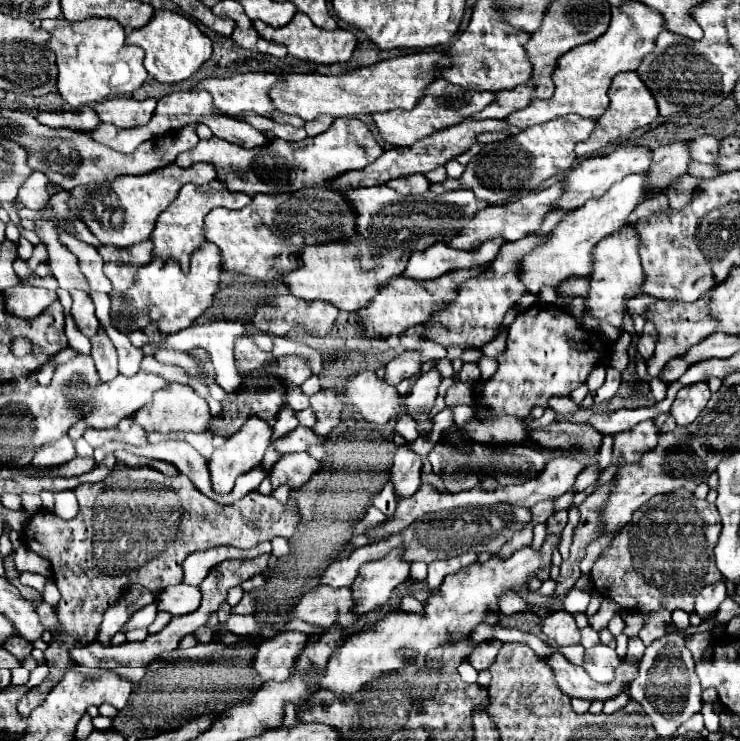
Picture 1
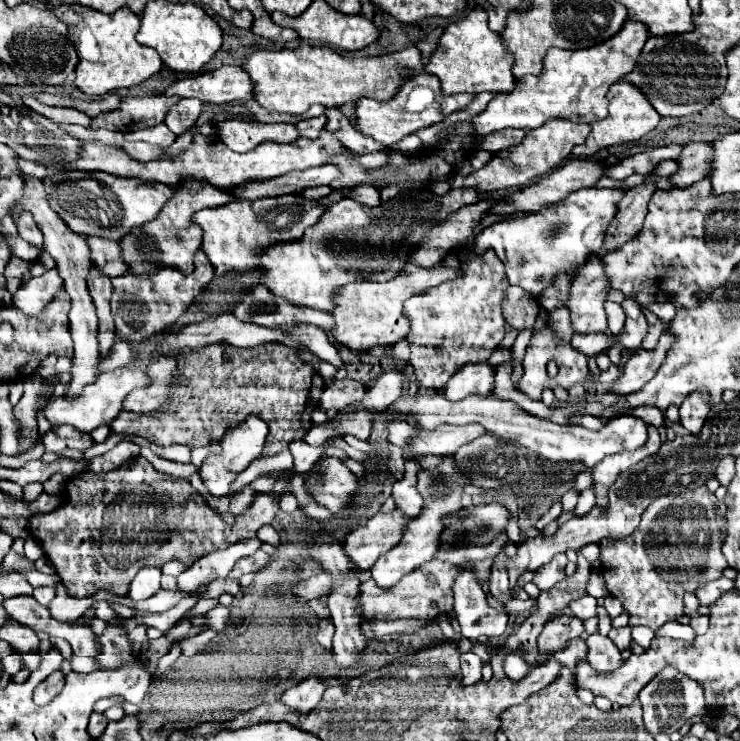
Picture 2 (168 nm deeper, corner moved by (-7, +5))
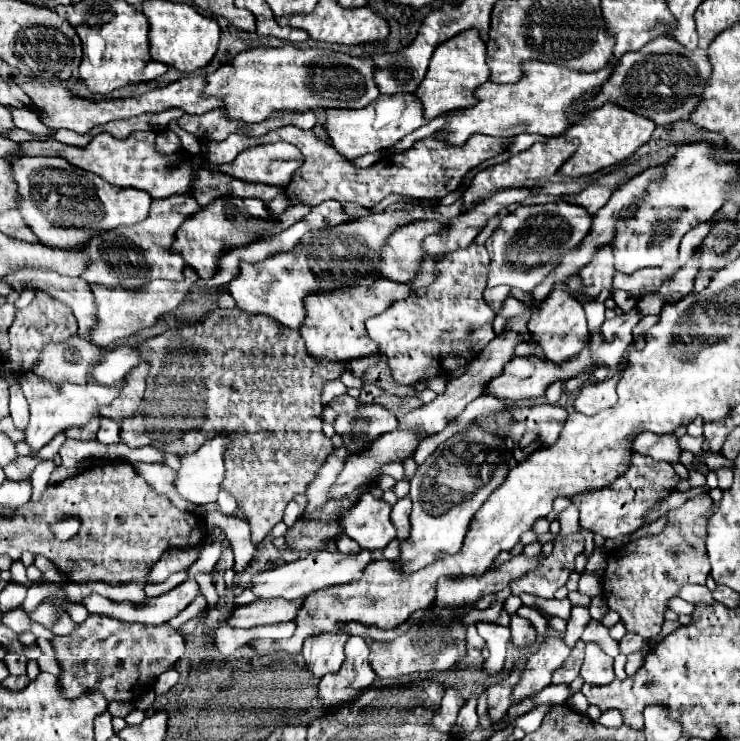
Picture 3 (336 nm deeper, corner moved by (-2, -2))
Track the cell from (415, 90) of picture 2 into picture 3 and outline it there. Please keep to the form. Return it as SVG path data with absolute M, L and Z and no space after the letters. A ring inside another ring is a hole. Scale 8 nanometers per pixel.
M412 92L402 94L380 94L374 102L360 110L328 110L326 114L326 130L334 142L334 148L344 158L358 158L366 152L380 152L394 146L406 134L424 126L428 120L424 118L422 102Z

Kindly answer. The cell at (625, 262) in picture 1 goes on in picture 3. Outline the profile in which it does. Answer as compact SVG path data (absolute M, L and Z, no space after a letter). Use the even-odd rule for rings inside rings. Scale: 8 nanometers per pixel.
M560 288L552 290L550 296L542 302L540 312L536 316L532 316L532 320L528 322L528 330L534 334L534 340L538 340L546 360L550 360L554 364L562 364L562 362L574 358L588 344L588 338L590 338L582 302L578 298L574 298L568 290L560 290Z

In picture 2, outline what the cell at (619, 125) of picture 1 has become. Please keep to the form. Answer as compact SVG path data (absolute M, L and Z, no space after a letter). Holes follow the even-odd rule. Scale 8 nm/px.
M617 81L611 87L607 99L609 99L609 115L603 121L593 121L591 123L591 133L589 133L587 141L571 151L573 157L589 159L589 157L593 157L597 151L601 151L605 147L621 145L621 143L627 143L627 141L637 141L645 133L653 131L657 127L659 119L661 119L659 113L649 105L649 101L645 99L645 95L637 87L629 85L627 81Z

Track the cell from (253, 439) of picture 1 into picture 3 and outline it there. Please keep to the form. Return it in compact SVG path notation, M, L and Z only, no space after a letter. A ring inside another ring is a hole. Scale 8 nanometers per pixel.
M218 434L198 452L182 458L176 488L178 494L194 504L216 502L224 480L224 454L232 448L232 438Z

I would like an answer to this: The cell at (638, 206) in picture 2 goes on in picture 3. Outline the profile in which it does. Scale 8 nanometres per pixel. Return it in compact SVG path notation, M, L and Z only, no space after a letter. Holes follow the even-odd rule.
M608 242L608 244L598 246L592 262L580 270L584 294L598 296L600 290L604 290L604 288L610 290L614 272L616 272L614 270L614 246Z

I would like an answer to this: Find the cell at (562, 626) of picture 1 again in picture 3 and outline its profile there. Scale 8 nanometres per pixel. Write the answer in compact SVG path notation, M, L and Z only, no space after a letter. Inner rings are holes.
M546 636L540 642L538 652L528 658L526 670L522 672L518 686L514 686L512 702L528 698L540 692L544 686L548 686L554 670L558 670L568 656L570 656L570 646L564 642L564 638Z

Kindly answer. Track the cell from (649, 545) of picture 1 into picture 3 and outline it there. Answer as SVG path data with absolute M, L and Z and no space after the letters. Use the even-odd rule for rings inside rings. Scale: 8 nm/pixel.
M668 510L668 522L661 533L648 534L648 536L634 540L632 548L628 542L624 548L608 556L608 566L604 572L602 588L604 588L604 596L606 596L610 610L616 610L620 614L626 626L626 632L638 634L644 640L656 636L664 624L664 612L668 608L670 598L676 596L684 584L706 584L706 576L710 574L710 562L706 556L706 528L708 528L708 518L704 516L704 512Z

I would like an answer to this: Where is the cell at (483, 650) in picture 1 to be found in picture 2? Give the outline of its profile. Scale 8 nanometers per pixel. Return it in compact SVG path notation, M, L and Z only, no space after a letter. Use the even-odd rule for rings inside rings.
M461 653L461 685L473 685L481 679L481 659L475 653Z

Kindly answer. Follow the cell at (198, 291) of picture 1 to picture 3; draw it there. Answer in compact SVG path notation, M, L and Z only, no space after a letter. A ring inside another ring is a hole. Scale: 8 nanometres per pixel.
M188 266L186 268L186 278L184 284L180 282L172 282L172 280L152 280L136 290L124 290L124 288L108 288L108 286L100 286L100 284L92 284L92 292L98 304L98 326L92 332L90 342L94 342L100 348L110 348L114 344L118 344L118 340L136 334L142 328L150 328L156 324L156 320L160 320L164 314L168 314L170 310L174 310L190 292L190 286L196 282L196 272ZM178 286L184 286L184 290L178 290Z

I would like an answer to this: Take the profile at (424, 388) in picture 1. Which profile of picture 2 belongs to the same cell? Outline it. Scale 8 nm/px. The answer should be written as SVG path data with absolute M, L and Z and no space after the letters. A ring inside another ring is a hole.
M467 363L445 385L443 397L459 401L469 395L491 395L495 389L495 367L489 363Z

